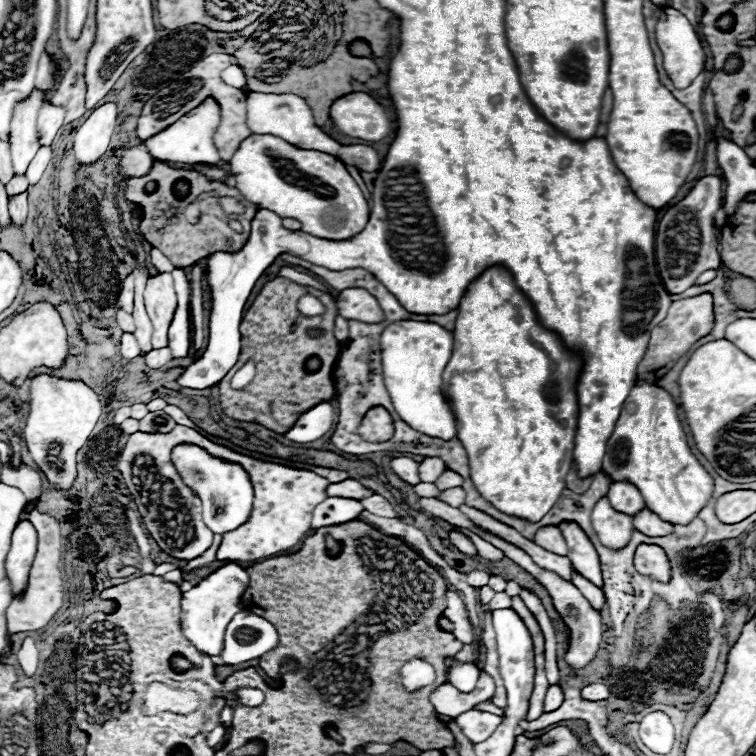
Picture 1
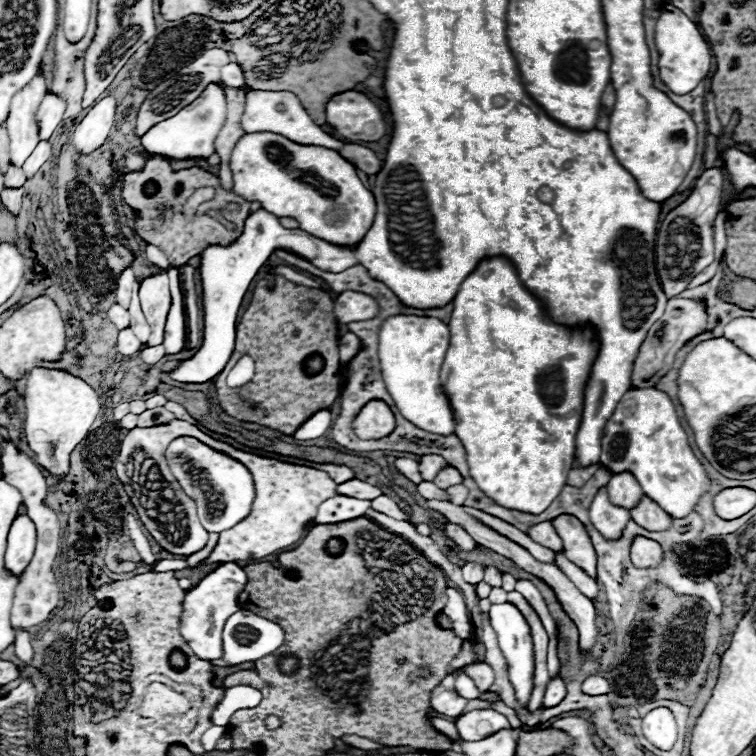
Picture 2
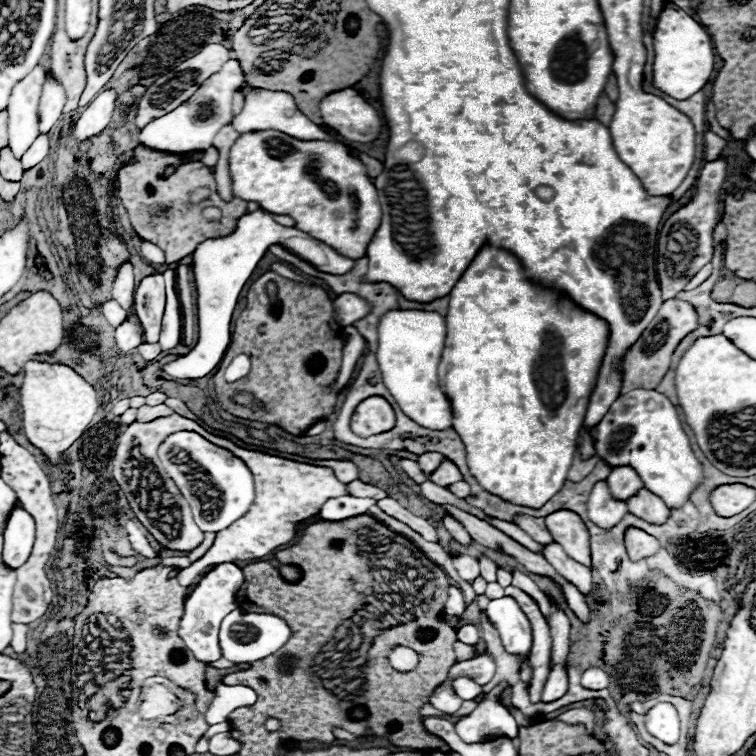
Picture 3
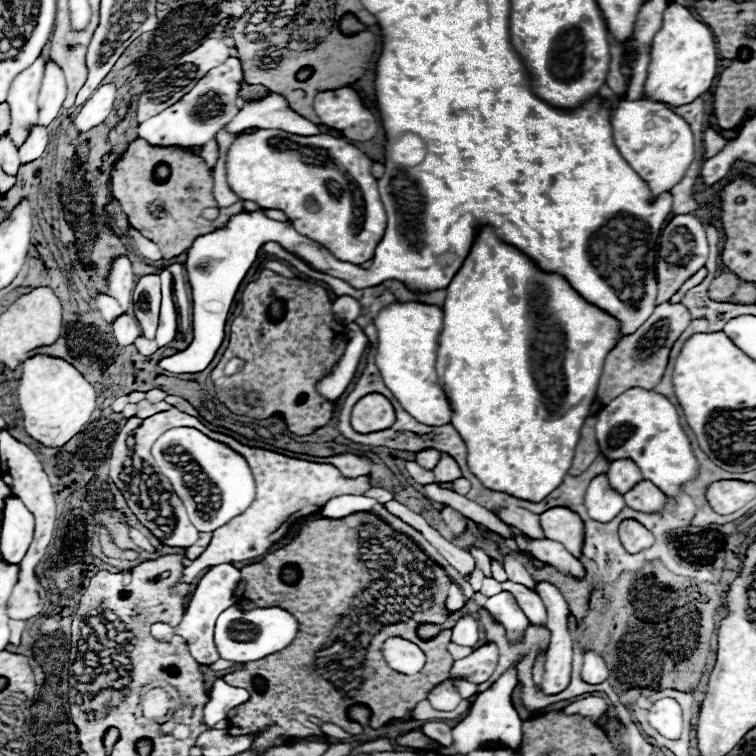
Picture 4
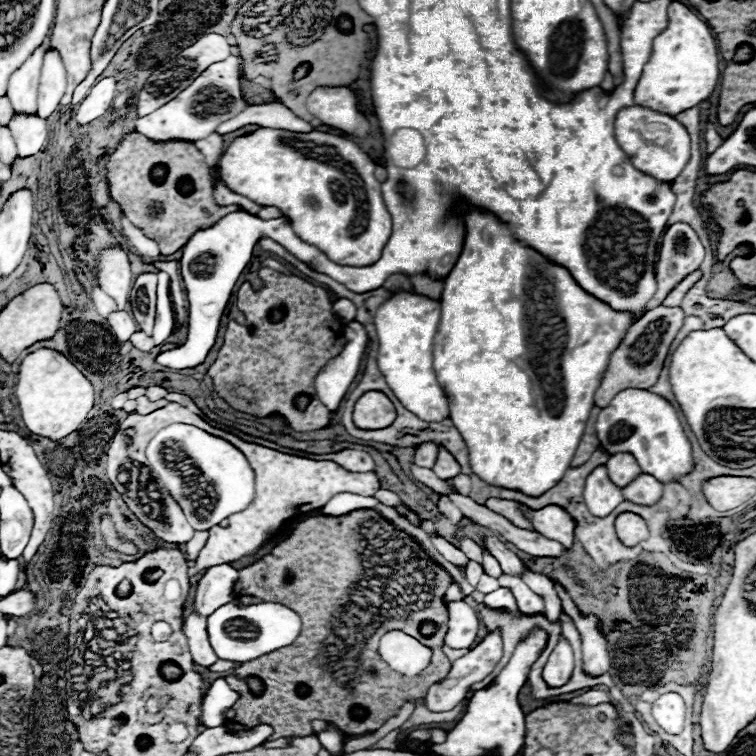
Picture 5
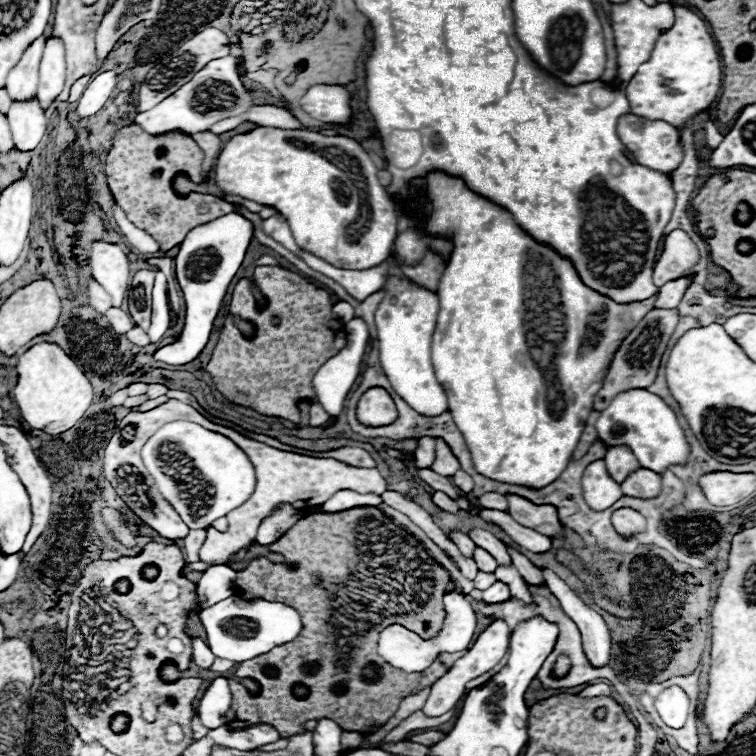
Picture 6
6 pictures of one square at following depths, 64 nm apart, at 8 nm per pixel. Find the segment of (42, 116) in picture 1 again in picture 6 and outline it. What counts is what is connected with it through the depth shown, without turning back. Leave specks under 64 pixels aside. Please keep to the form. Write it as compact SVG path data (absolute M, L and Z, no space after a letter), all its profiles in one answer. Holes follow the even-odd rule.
M50 36L46 40L46 48L40 60L40 82L38 82L38 98L44 110L64 88L64 78L66 78L64 44L60 38Z

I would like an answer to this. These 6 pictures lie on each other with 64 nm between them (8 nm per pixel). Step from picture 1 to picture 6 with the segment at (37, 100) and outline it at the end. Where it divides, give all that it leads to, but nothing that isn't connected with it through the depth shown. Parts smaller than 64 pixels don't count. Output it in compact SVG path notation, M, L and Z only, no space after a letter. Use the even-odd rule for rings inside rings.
M42 34L24 50L18 64L10 70L10 74L6 78L6 90L12 100L14 98L32 98L36 94L38 66L40 66L44 42L46 42L46 36Z

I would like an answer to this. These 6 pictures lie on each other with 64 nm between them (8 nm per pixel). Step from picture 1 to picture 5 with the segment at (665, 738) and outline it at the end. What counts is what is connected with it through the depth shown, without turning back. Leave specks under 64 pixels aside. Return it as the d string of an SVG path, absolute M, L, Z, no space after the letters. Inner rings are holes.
M668 692L662 694L654 704L652 704L652 714L654 720L670 734L678 734L684 728L684 716L686 716L686 704L680 694Z

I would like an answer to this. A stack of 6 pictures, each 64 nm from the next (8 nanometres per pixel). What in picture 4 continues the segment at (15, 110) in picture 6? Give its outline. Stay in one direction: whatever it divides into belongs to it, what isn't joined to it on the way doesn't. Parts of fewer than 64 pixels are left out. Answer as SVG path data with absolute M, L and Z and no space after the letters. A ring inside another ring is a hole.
M32 126L30 128L30 134L26 138L26 142L18 148L18 154L20 154L20 162L26 164L26 162L32 162L36 158L40 158L44 152L46 152L46 146L48 146L48 140L50 140L50 134L46 130L46 126Z

